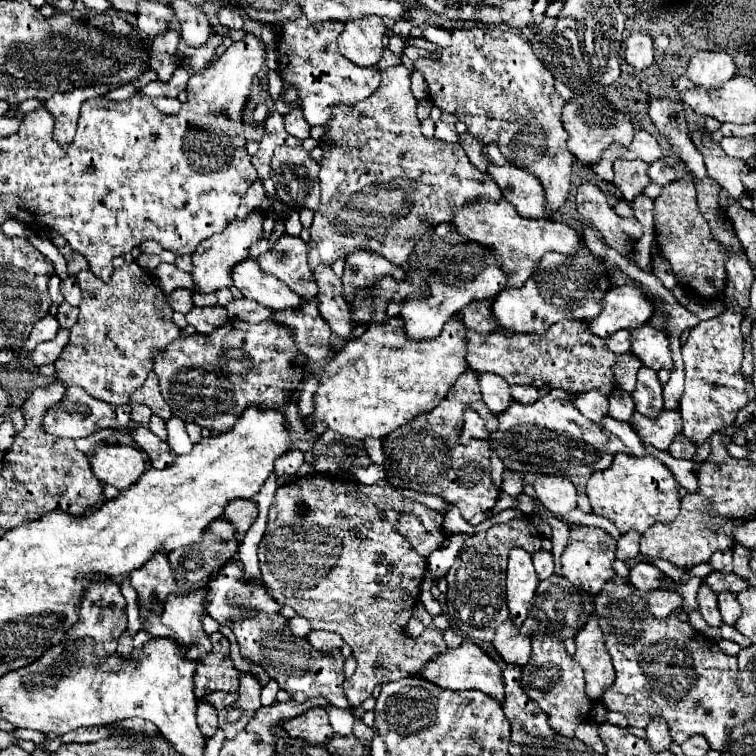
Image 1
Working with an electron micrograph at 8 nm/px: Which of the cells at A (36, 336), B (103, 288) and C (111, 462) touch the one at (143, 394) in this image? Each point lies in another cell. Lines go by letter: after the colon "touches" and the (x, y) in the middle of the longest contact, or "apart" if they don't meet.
A: apart
B: touches (140, 386)
C: apart

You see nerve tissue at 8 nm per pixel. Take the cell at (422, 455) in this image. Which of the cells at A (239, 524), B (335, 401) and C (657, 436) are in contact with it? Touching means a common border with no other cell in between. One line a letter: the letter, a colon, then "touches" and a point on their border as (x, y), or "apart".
A: apart
B: touches (430, 410)
C: apart

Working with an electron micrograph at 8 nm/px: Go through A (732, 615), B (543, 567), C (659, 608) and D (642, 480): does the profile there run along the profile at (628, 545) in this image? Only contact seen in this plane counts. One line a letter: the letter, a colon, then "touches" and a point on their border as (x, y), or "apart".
A: apart
B: apart
C: apart
D: touches (632, 529)

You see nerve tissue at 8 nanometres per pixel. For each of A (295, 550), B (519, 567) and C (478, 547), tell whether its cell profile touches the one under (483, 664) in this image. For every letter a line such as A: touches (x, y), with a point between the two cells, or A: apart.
A: touches (430, 660)
B: apart
C: touches (471, 641)

